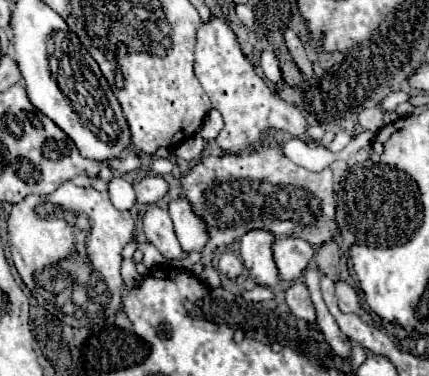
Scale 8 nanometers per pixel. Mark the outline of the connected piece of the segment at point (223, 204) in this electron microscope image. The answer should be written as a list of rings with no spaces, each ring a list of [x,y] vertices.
[[[262,142],[258,150],[242,152],[242,154],[222,154],[222,156],[202,156],[198,164],[194,164],[182,176],[182,196],[192,206],[194,214],[204,220],[208,232],[208,244],[202,250],[200,264],[210,266],[214,252],[222,246],[230,246],[234,240],[242,238],[250,230],[268,230],[272,234],[296,236],[320,248],[326,240],[336,238],[336,228],[332,226],[334,220],[334,174],[324,170],[320,174],[304,170],[302,166],[290,162],[282,146],[278,142]]]

